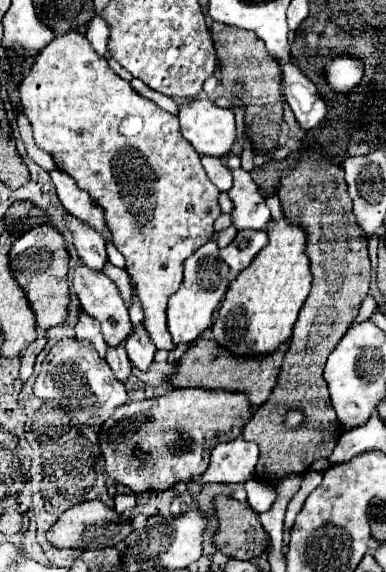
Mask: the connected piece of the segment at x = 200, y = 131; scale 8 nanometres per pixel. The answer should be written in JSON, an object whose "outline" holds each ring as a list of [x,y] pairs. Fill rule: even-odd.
{"outline":[[[189,100],[179,106],[183,138],[203,156],[223,158],[235,144],[235,116],[211,100]]]}

